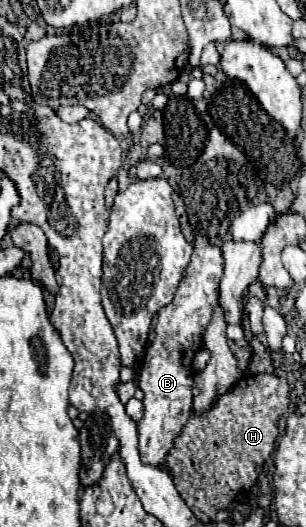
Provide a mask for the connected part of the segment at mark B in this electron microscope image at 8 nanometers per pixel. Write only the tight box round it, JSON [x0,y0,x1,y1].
[138,234,222,466]

